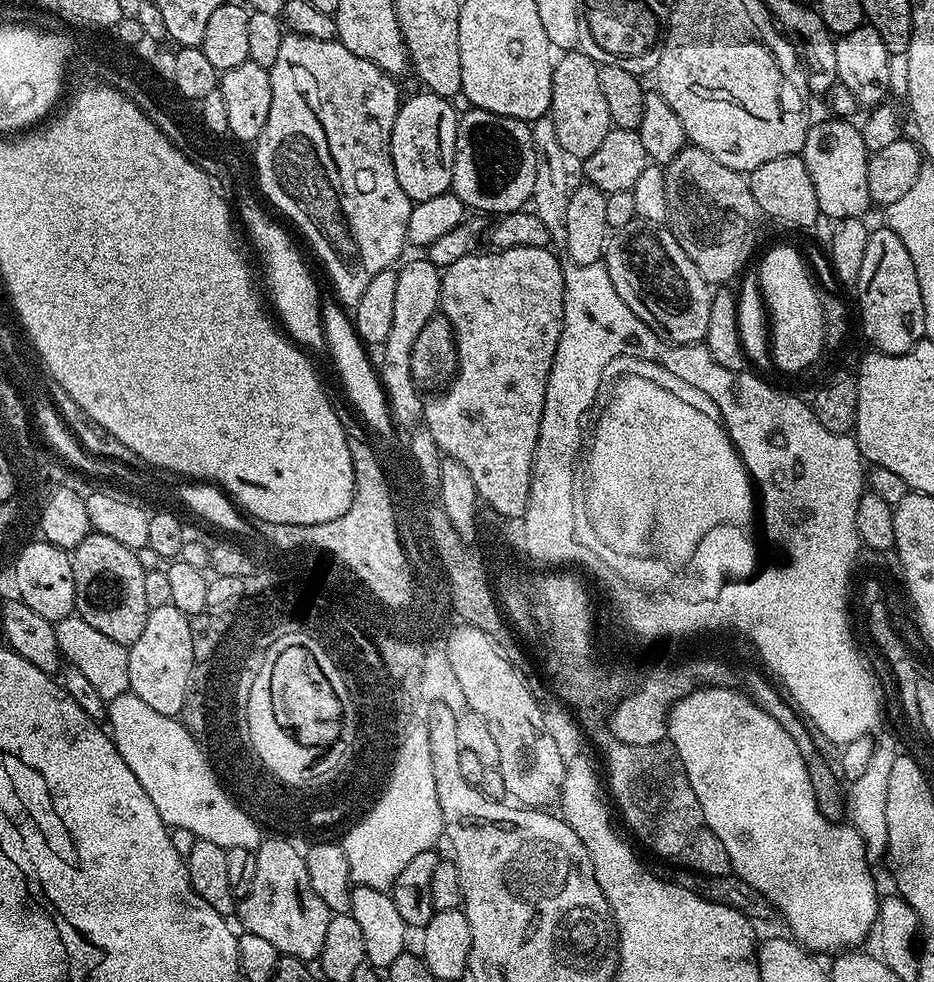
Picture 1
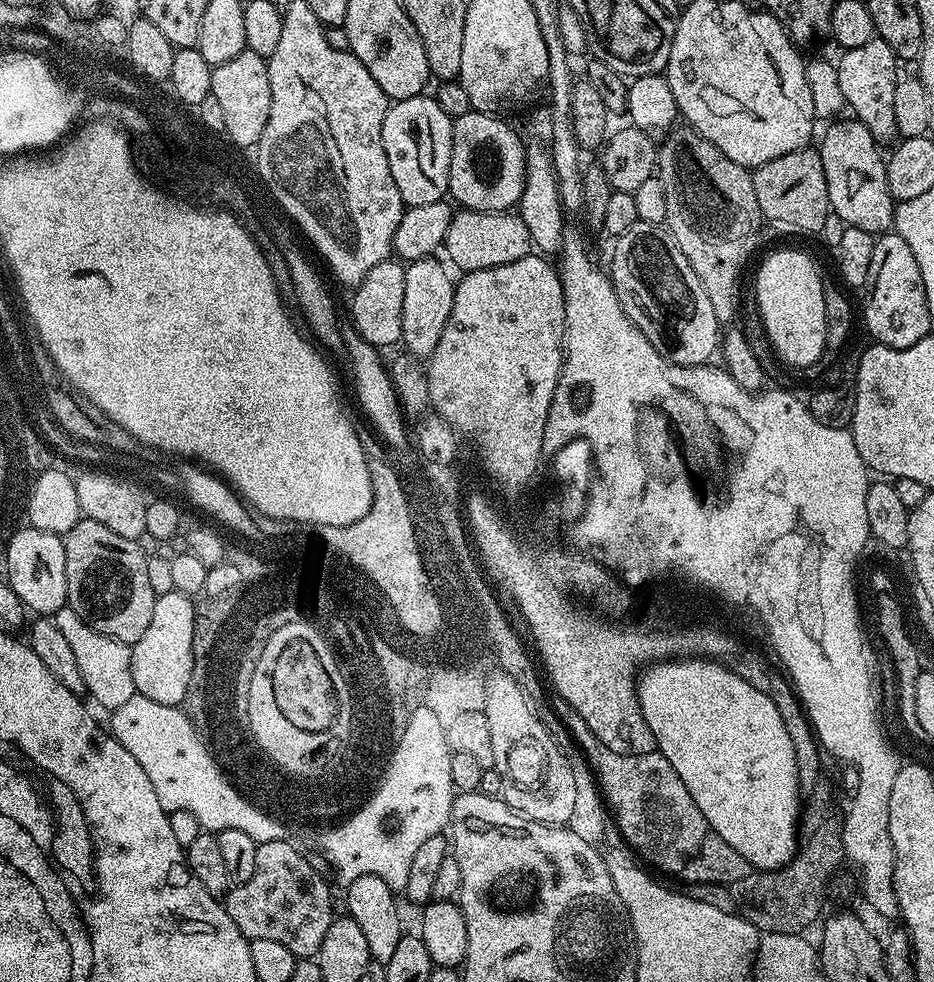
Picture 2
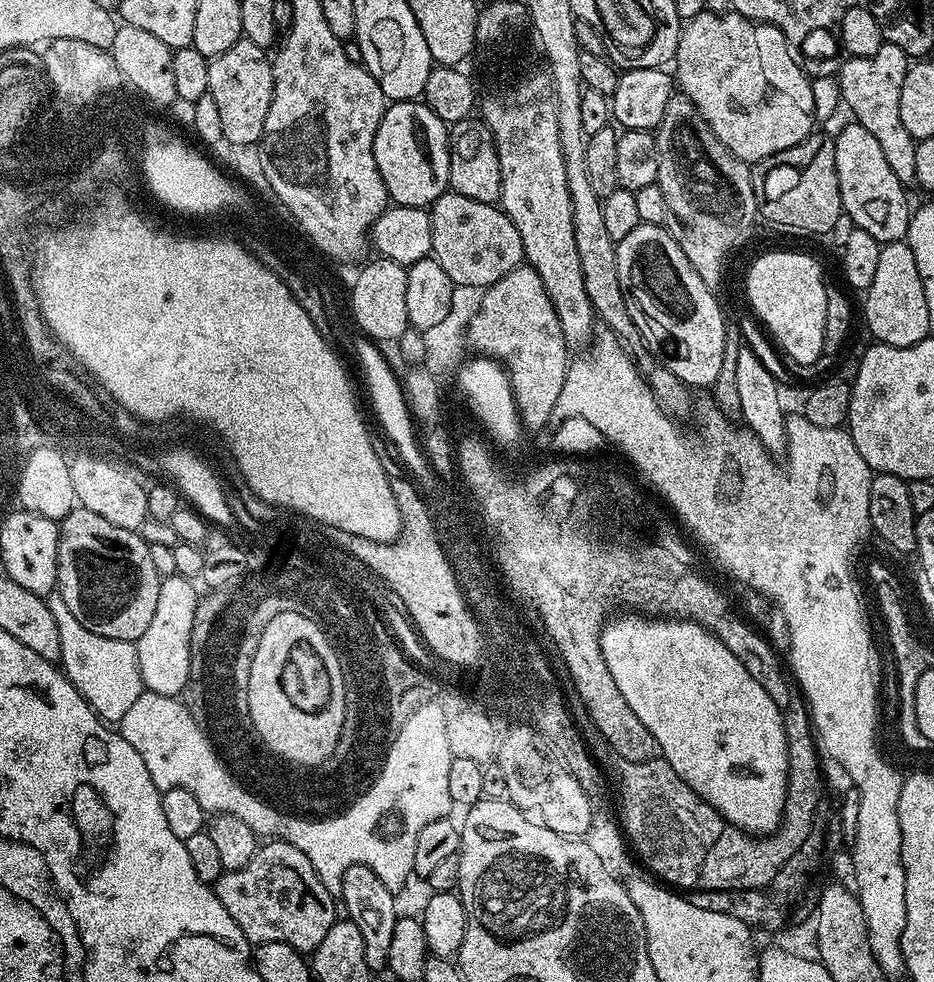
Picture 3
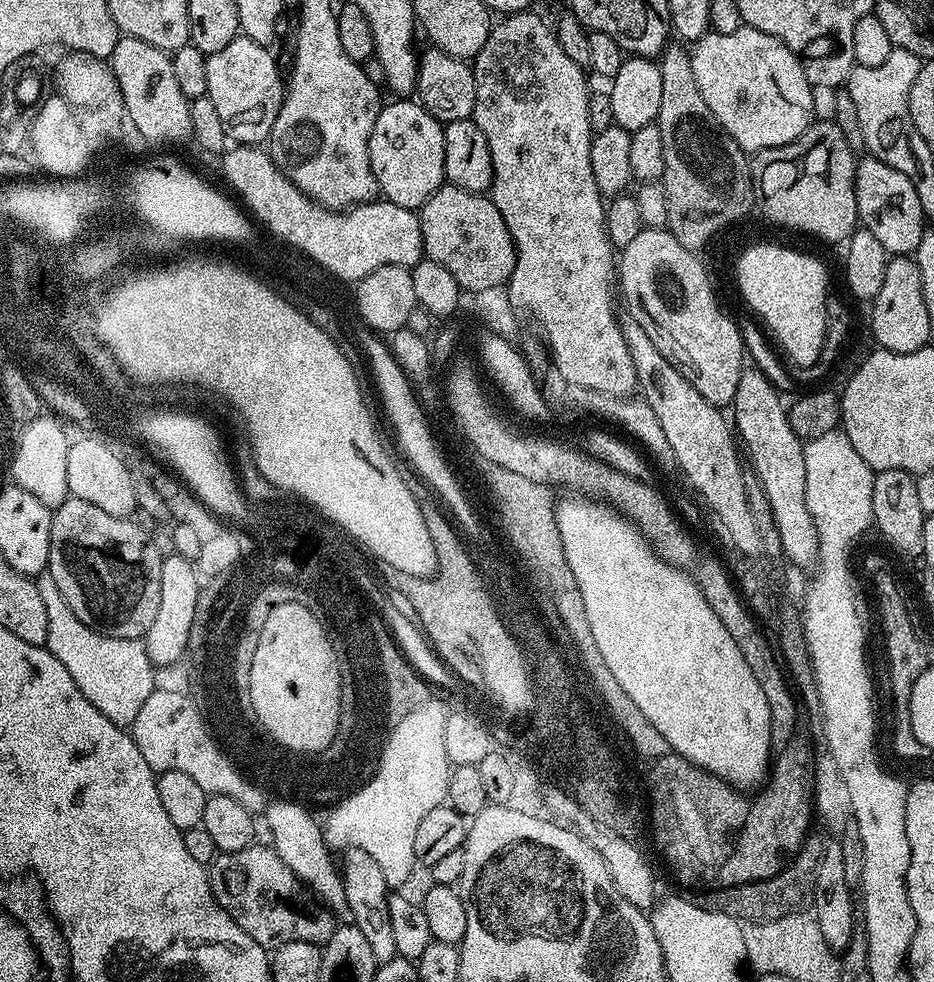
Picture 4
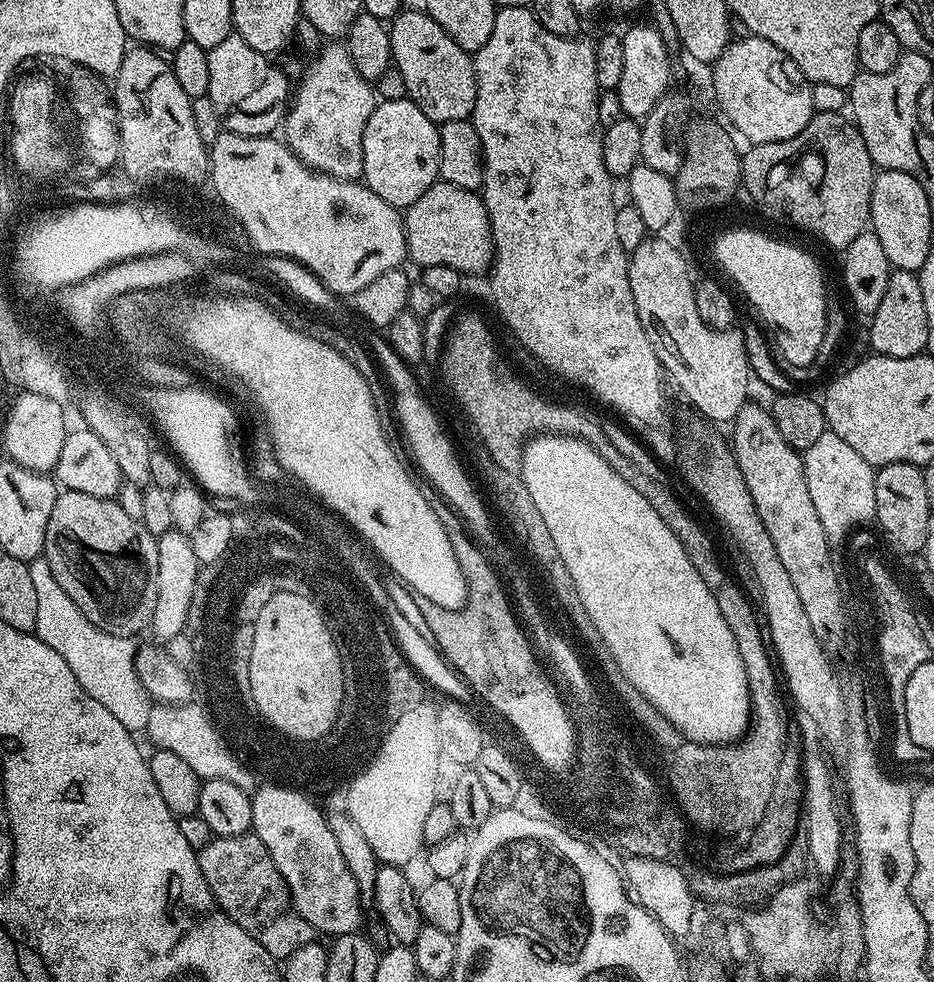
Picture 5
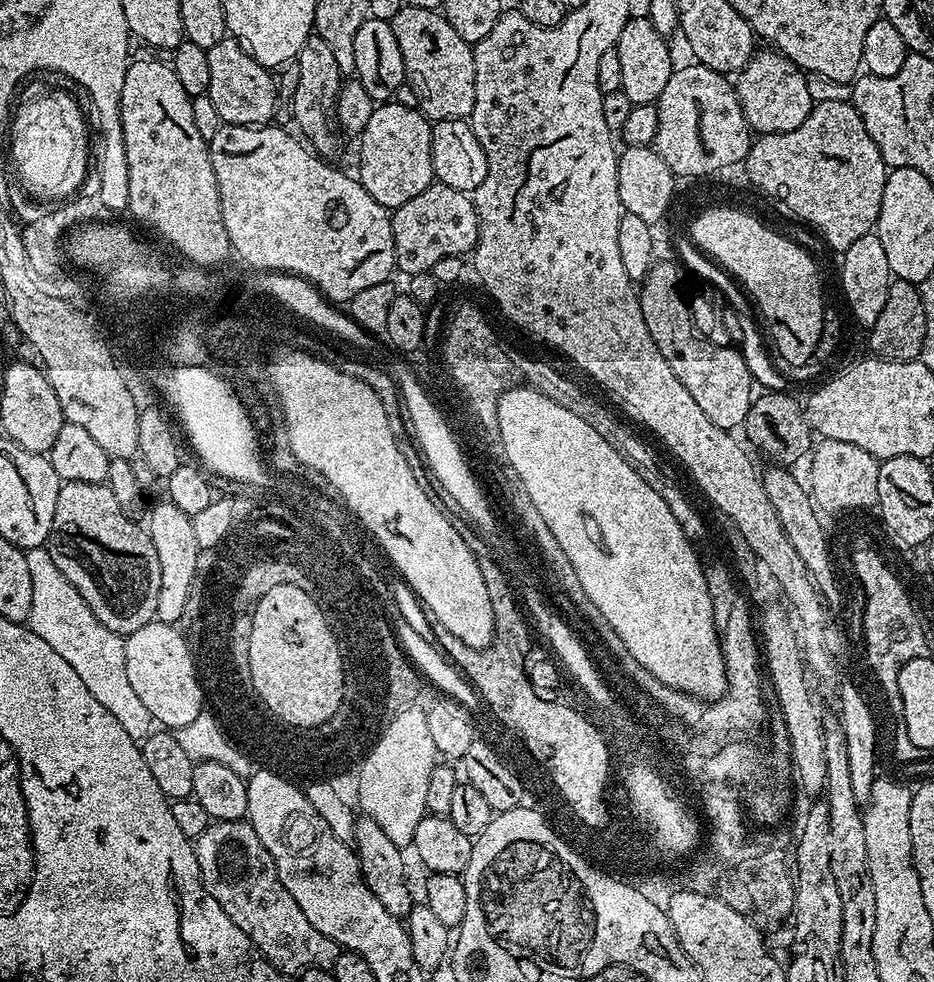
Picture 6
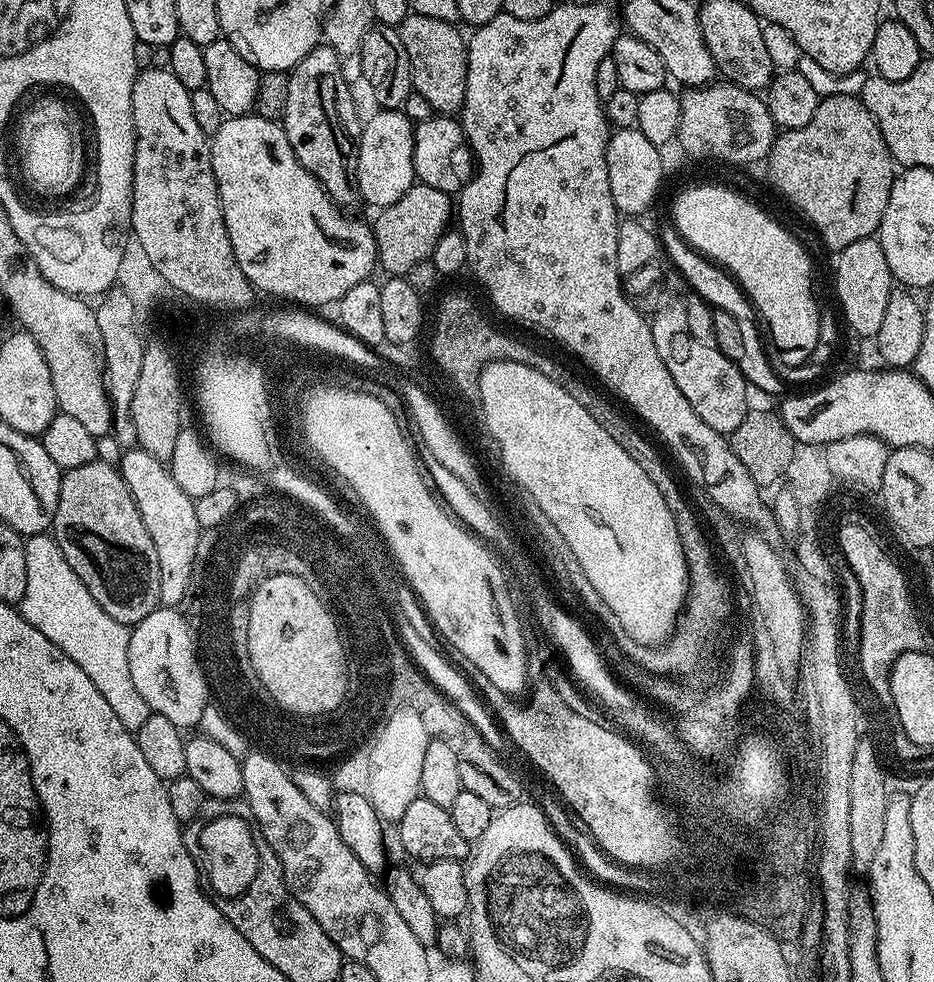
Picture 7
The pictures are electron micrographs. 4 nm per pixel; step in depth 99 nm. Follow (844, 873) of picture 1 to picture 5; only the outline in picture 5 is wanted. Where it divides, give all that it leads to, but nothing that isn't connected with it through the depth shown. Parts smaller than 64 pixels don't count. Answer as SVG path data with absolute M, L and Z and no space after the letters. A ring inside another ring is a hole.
M539 440L538 443L532 444L532 448L528 448L527 461L525 470L527 489L530 490L530 495L535 497L535 505L538 506L539 512L543 512L546 527L552 528L554 543L560 544L564 571L573 579L574 590L581 599L587 623L596 627L601 642L616 659L616 664L620 667L619 675L627 678L661 714L672 719L674 726L681 727L682 734L696 736L698 742L727 742L728 736L736 736L736 732L740 732L740 728L744 727L744 718L752 719L753 689L747 682L746 669L742 664L734 634L730 632L730 627L722 616L717 593L709 589L703 581L703 572L694 570L694 562L690 562L674 530L670 530L670 526L662 522L658 510L654 510L654 506L650 506L650 502L646 502L646 498L642 498L642 494L638 494L638 490L634 490L630 482L626 482L624 473L615 472L589 444L576 444L576 440Z

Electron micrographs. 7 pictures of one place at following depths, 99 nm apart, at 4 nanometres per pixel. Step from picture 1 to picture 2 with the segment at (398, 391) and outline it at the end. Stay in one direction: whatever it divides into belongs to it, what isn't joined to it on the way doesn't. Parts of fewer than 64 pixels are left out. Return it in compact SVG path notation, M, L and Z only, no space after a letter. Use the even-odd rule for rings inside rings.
M436 258L411 261L406 267L406 291L402 297L402 344L407 355L427 358L438 346L442 330L450 318L454 306L456 285L451 276Z

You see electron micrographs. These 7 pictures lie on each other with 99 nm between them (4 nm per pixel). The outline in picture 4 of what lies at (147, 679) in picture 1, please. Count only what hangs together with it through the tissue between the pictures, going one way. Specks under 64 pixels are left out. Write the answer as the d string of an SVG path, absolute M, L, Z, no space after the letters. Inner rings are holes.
M175 554L164 557L158 614L148 633L142 637L153 665L172 664L180 655L183 657L188 652L188 640L191 637L191 628L194 626L194 610L198 606L201 587L202 580L193 561Z

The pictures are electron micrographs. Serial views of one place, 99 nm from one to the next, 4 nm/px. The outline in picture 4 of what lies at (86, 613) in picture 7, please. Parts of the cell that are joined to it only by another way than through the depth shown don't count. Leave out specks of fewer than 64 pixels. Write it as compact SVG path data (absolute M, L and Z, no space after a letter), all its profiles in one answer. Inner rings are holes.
M41 574L35 577L35 582L42 594L42 602L46 606L48 623L46 647L48 652L54 654L54 658L58 658L58 662L62 662L62 666L66 666L70 678L74 678L74 686L78 686L78 690L82 690L82 694L86 694L89 702L98 710L102 710L102 714L106 714L106 718L110 718L110 722L121 726L131 726L134 718L138 718L138 710L142 710L146 698L150 698L150 694L155 692L158 687L157 669L148 656L143 639L110 638L98 630L86 626L86 622L82 622L82 618L78 618L78 614L74 614L74 610L70 610L70 606L66 606L66 598L62 598L58 586L54 586L54 578L50 578L47 574Z

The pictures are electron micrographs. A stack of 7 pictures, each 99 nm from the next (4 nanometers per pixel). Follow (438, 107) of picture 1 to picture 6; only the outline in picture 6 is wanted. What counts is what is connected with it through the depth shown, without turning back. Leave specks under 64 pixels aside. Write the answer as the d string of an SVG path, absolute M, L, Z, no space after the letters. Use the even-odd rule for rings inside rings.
M384 102L373 107L360 140L360 185L383 208L395 210L402 202L410 202L434 182L430 142L432 124L419 108Z

